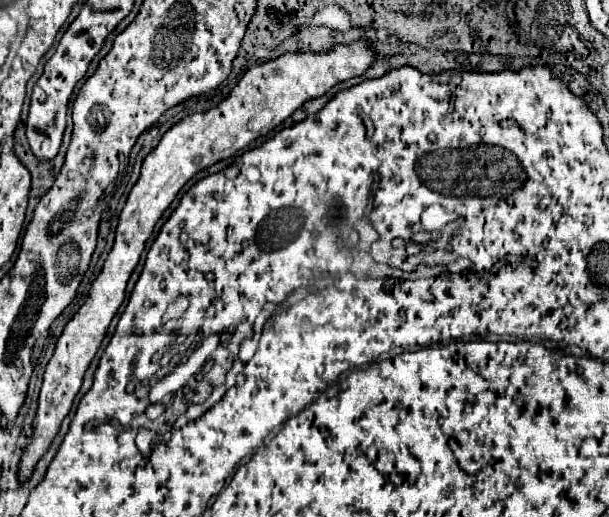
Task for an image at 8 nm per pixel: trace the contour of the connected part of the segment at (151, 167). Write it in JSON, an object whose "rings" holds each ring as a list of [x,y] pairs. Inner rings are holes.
{"rings":[[[364,40],[354,42],[352,46],[336,46],[334,50],[320,52],[320,54],[306,54],[306,52],[284,54],[272,62],[250,68],[242,76],[238,86],[230,92],[230,96],[224,98],[216,108],[204,114],[192,114],[180,120],[162,136],[160,144],[142,162],[140,178],[130,190],[126,206],[120,214],[114,248],[108,254],[102,266],[102,272],[94,280],[90,288],[90,296],[80,306],[76,316],[64,326],[64,332],[56,342],[54,356],[50,358],[46,366],[44,384],[38,398],[38,412],[34,420],[36,436],[22,456],[20,478],[28,478],[32,474],[34,464],[42,458],[52,438],[56,436],[64,416],[70,412],[72,402],[82,386],[82,378],[92,358],[96,356],[116,310],[124,302],[128,278],[132,270],[136,268],[140,254],[144,252],[144,244],[150,238],[162,212],[172,204],[180,188],[196,172],[206,170],[208,166],[234,156],[240,148],[244,148],[252,140],[274,130],[304,102],[326,94],[326,90],[330,90],[334,84],[342,80],[364,74],[364,70],[372,64],[372,60],[374,60],[374,52]],[[266,110],[272,112],[272,118],[264,114]]]}

